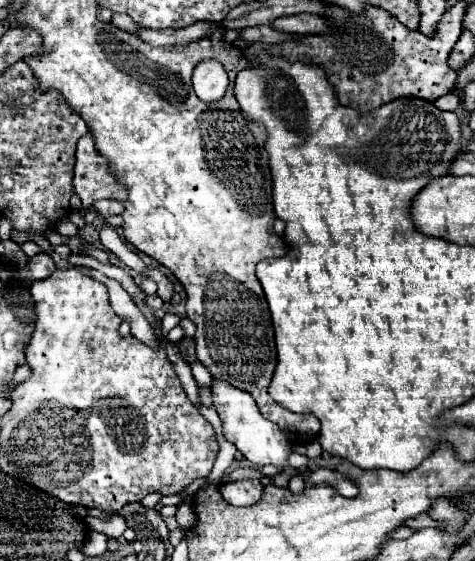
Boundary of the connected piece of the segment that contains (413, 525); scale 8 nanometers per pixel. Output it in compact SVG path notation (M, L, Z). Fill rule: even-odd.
M424 513L424 514L417 515L412 519L407 520L404 523L404 525L408 526L413 530L420 530L426 527L438 527L440 526L440 522L436 520L432 520L432 518L428 516L428 514Z

